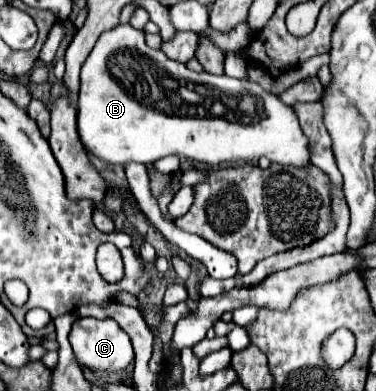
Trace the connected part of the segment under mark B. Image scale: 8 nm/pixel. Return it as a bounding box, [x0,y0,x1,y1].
[77,25,309,167]

